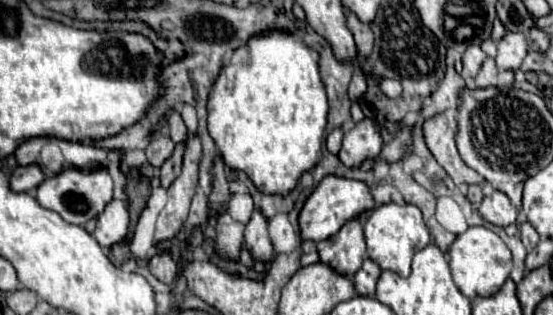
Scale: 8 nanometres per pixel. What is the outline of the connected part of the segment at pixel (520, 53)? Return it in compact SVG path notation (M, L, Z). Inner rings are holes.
M507 31L505 37L497 43L497 49L499 49L499 53L497 53L495 61L497 61L497 67L501 67L501 69L517 71L519 65L521 65L521 61L527 55L525 37L519 31L515 31L515 33Z

